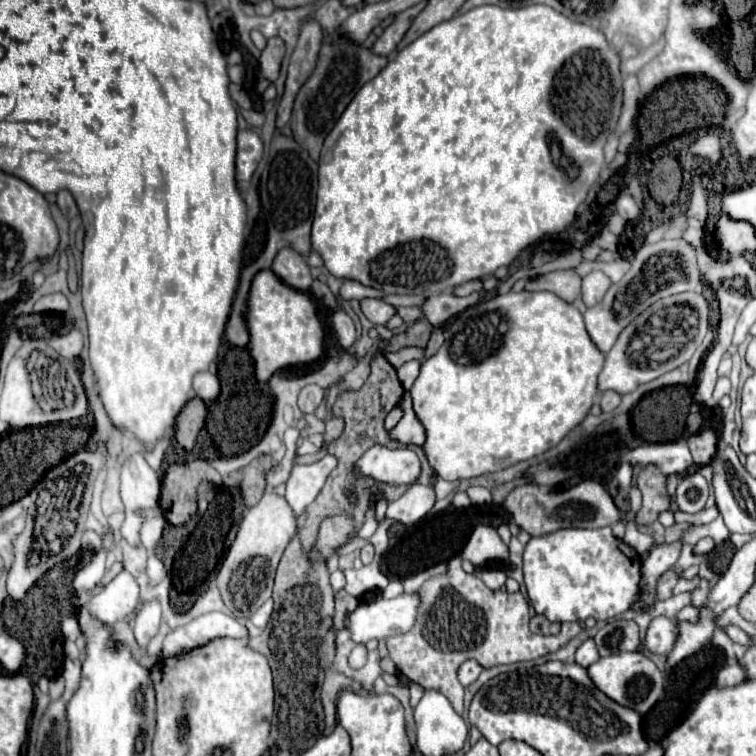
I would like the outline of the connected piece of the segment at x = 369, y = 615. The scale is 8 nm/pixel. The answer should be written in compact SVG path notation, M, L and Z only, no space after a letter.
M402 593L396 599L378 599L360 605L348 617L348 627L356 643L370 639L386 639L408 633L414 627L420 607L418 593Z

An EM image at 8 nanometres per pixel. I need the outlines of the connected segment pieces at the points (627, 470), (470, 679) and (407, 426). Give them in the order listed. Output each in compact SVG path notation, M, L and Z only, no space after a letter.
M622 463L622 465L620 465L620 469L618 469L618 473L614 475L614 479L616 479L618 487L622 487L622 489L630 489L630 479L632 479L632 467L630 467L628 463Z
M470 659L470 661L466 661L466 663L460 665L460 669L458 669L458 681L460 681L464 687L468 687L468 685L472 685L472 683L478 679L480 671L482 671L480 665Z
M404 395L400 407L404 409L404 417L400 419L400 423L390 431L392 439L400 441L400 443L406 443L406 445L424 445L426 441L426 429L424 425L420 423L420 419L416 417L416 413L412 411L412 403L410 399Z

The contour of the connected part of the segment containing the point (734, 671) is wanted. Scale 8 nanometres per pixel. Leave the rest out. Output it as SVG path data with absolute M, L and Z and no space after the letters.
M738 663L726 665L720 669L718 677L716 677L716 687L724 689L724 687L736 687L744 681L744 669L740 669Z

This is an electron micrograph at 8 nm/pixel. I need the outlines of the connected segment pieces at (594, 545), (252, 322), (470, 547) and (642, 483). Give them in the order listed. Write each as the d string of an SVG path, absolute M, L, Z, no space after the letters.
M610 527L600 529L560 529L544 537L532 537L524 549L524 585L528 589L528 599L538 615L544 615L552 623L566 621L586 621L594 617L596 621L608 621L618 613L630 609L638 595L640 581L640 555L628 547L624 541L612 535Z
M260 271L252 279L246 321L250 329L248 347L254 359L254 373L260 383L266 383L282 367L312 363L324 353L326 327L318 317L310 295L284 285L284 281L280 281L272 271Z
M476 525L462 551L462 557L476 567L488 561L508 561L508 555L508 545L504 545L496 529L490 525Z
M648 465L646 469L640 471L640 475L636 479L638 489L642 493L642 509L636 513L638 525L648 525L648 523L656 521L656 517L670 507L664 479L666 477L654 465Z

